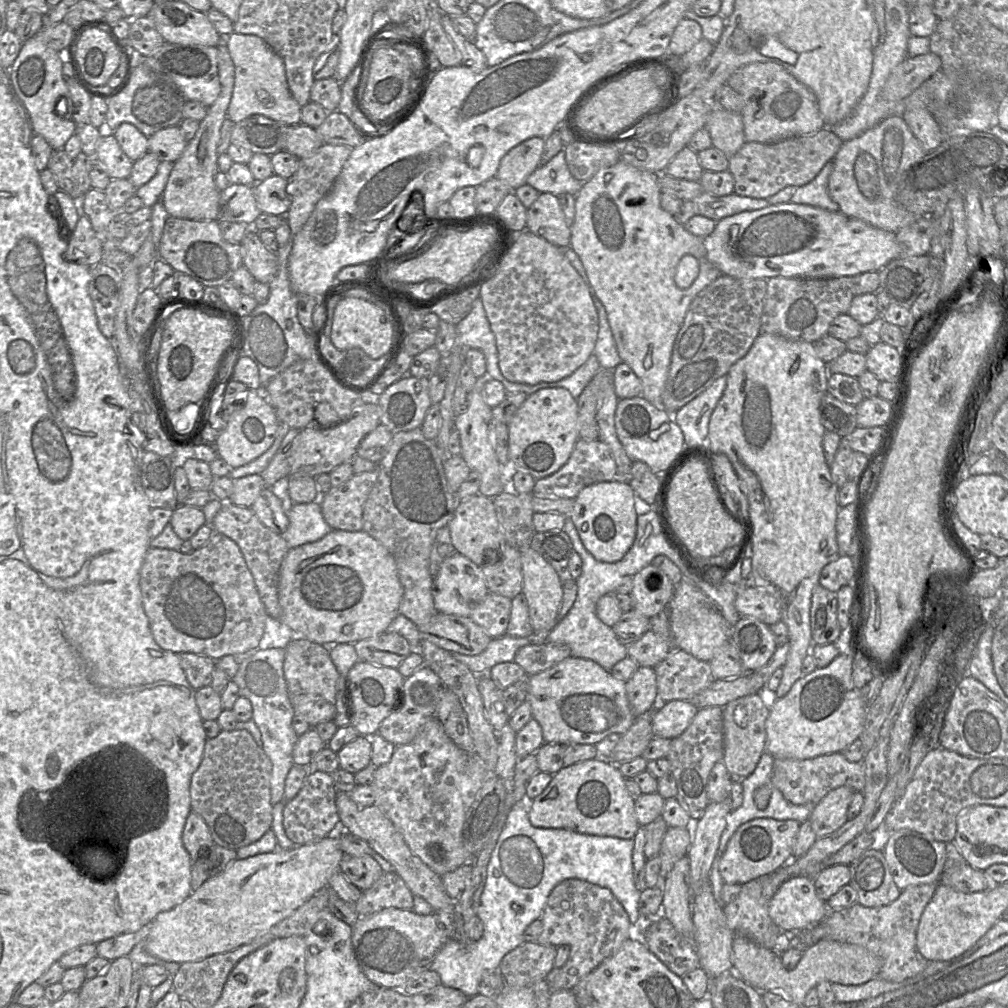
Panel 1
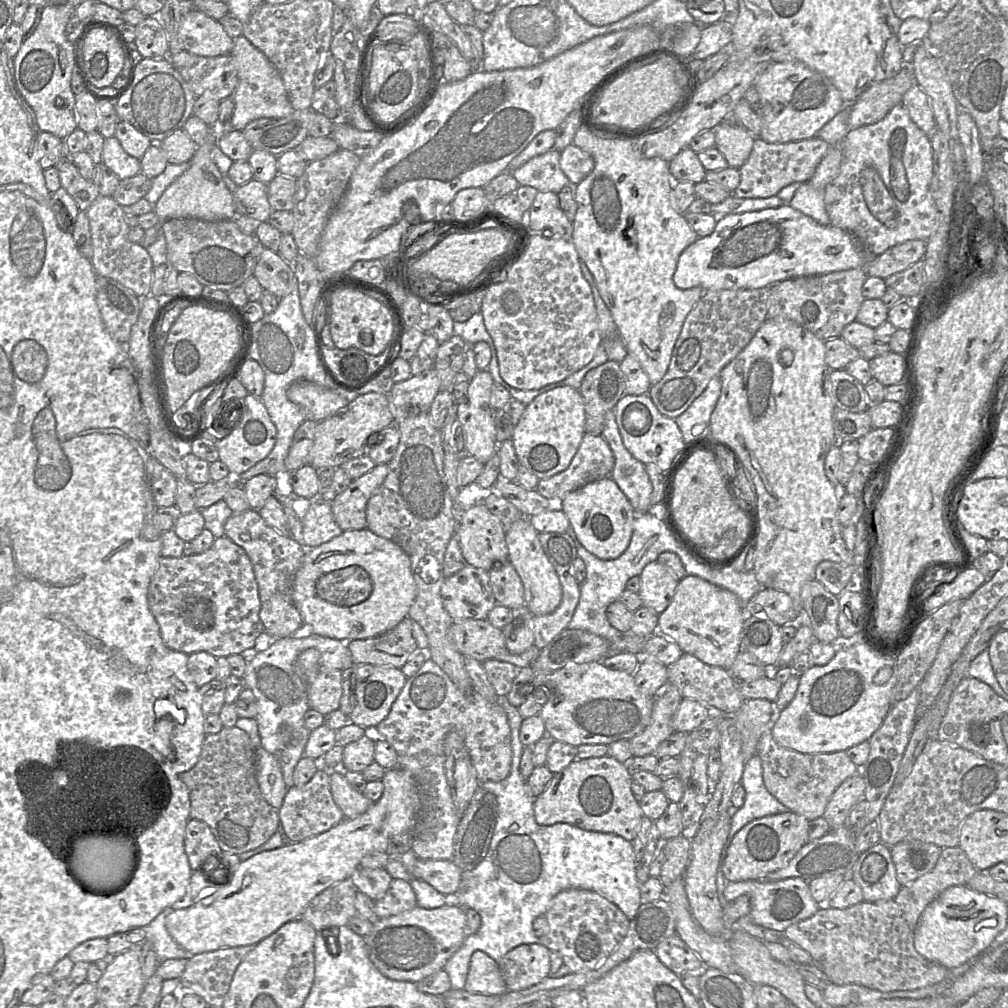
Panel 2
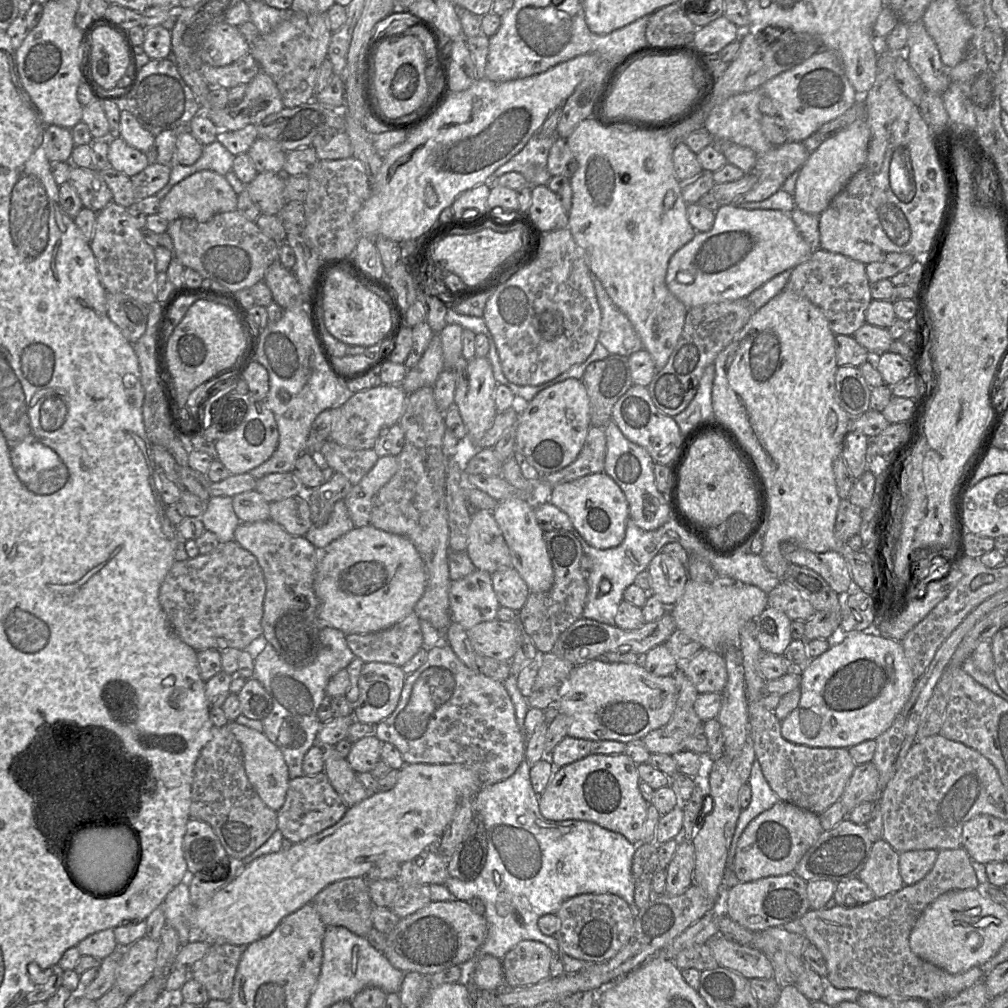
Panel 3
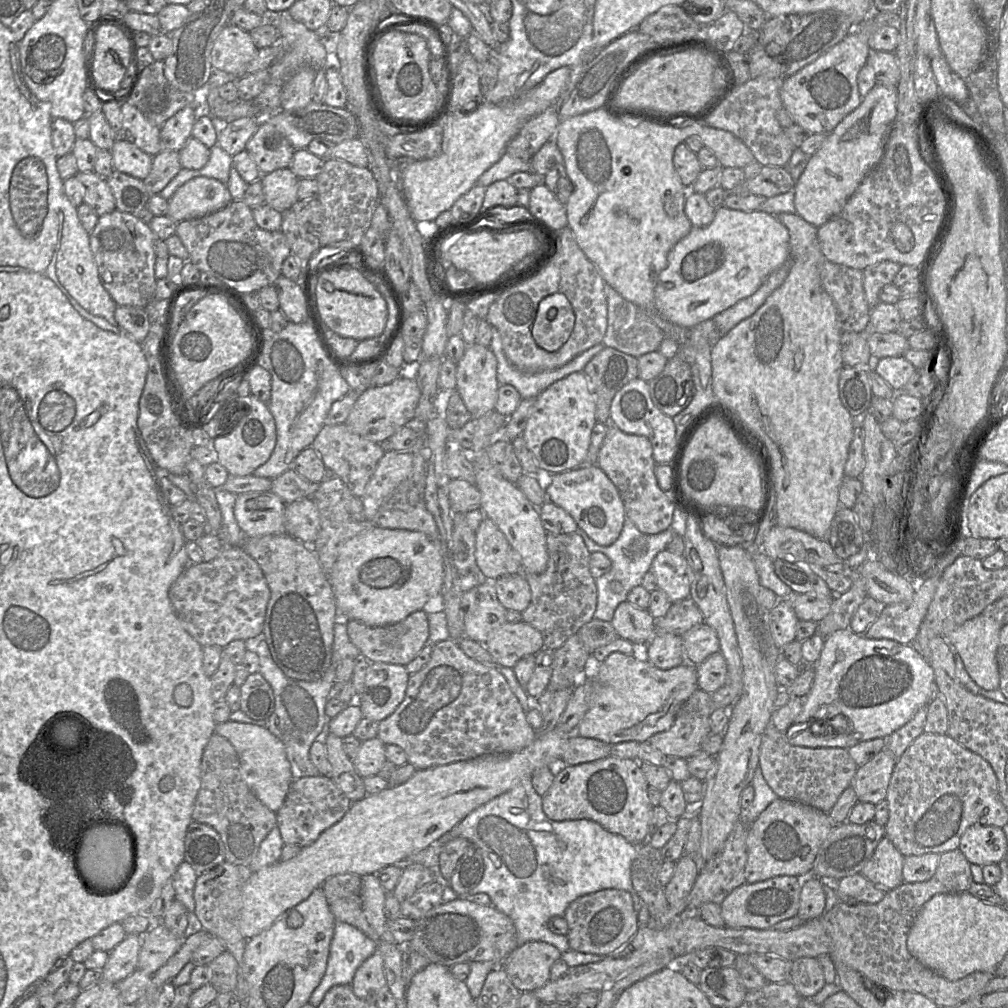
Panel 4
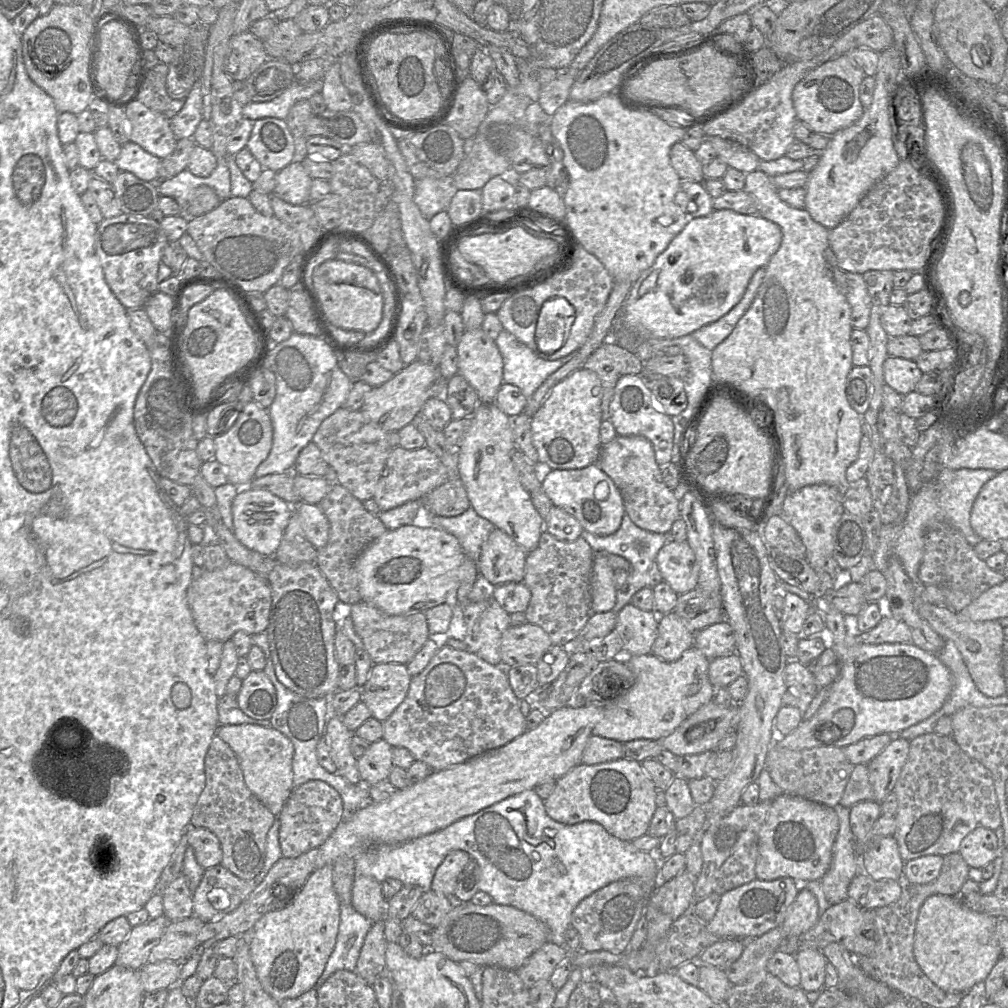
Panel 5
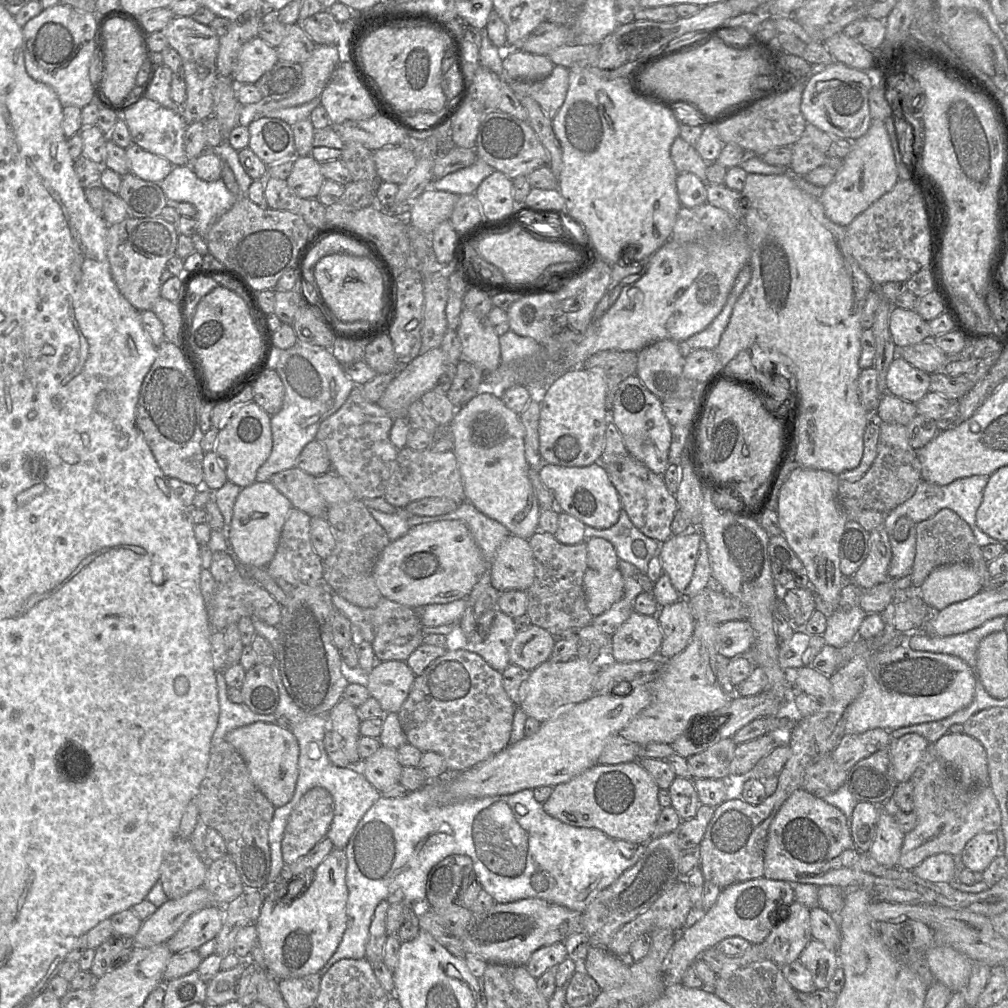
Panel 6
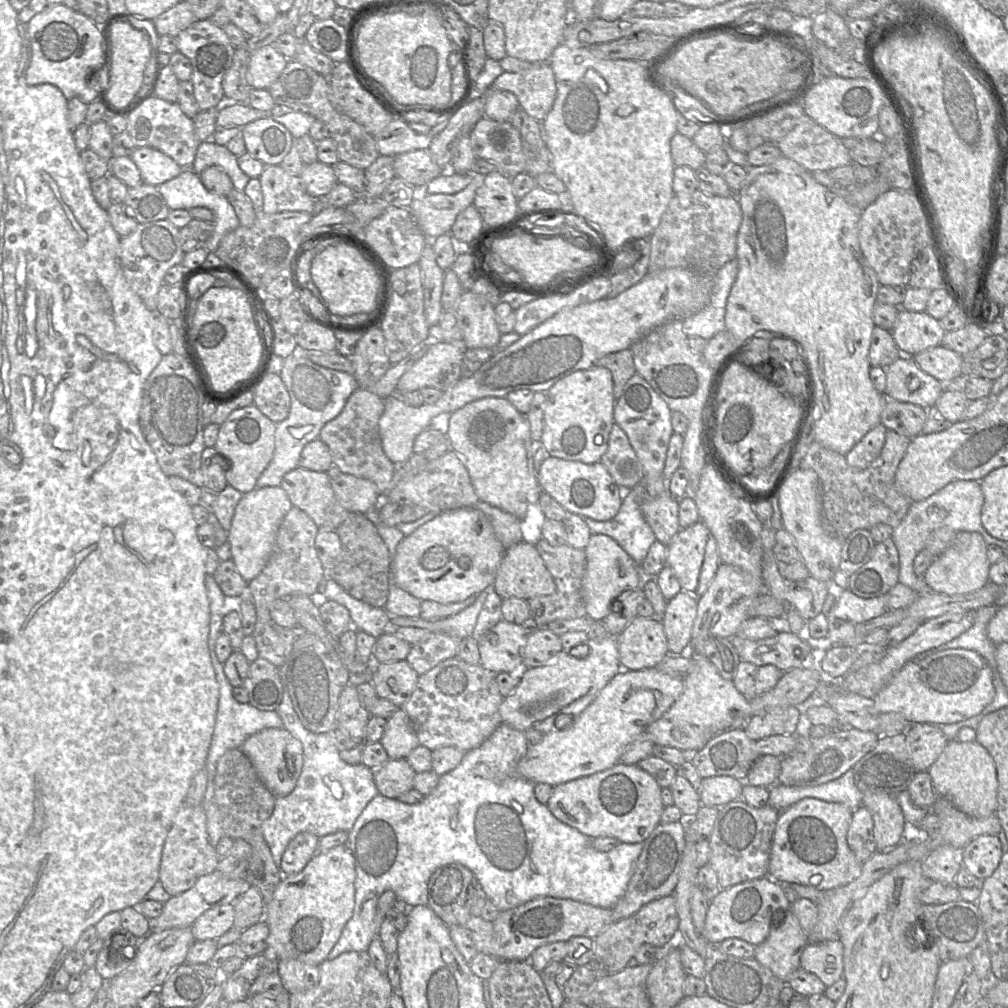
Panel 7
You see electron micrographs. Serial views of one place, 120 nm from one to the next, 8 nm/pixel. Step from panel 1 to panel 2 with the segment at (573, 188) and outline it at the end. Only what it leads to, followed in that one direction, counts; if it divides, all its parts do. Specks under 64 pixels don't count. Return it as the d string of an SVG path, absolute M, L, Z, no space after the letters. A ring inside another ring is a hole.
M553 148L533 157L511 172L512 176L521 186L531 186L539 192L559 193L563 187L571 185L560 168L560 152Z

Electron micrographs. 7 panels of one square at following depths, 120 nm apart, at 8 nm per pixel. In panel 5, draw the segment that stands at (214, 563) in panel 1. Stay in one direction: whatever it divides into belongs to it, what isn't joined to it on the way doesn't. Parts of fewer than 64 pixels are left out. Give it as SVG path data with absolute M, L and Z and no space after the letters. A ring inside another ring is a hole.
M231 561L223 568L205 570L199 579L193 580L187 601L194 623L206 641L225 643L238 631L253 636L263 633L269 626L272 592L268 582L250 569Z

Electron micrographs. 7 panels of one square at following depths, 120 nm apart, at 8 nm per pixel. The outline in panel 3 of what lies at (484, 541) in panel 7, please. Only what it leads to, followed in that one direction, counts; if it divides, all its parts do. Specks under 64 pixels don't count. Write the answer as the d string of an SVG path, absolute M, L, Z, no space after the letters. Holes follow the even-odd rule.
M372 525L354 527L325 548L317 549L314 580L314 592L319 601L317 617L322 626L339 629L345 635L379 632L403 621L415 613L415 606L426 586L425 565L414 544L404 536L382 531Z

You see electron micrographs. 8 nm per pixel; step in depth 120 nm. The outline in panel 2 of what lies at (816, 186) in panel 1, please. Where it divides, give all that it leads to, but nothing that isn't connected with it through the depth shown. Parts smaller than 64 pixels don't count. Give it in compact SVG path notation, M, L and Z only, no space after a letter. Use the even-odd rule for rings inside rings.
M804 182L788 204L820 225L829 225L830 219L825 208L824 197L825 189L815 189L809 182Z

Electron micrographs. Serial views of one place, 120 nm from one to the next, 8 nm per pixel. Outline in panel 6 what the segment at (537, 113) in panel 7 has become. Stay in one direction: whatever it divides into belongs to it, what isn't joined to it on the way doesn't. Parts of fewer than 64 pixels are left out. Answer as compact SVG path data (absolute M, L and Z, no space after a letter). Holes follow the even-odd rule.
M555 65L545 78L535 81L508 80L511 89L518 96L530 96L553 119L563 105L569 87L569 69Z

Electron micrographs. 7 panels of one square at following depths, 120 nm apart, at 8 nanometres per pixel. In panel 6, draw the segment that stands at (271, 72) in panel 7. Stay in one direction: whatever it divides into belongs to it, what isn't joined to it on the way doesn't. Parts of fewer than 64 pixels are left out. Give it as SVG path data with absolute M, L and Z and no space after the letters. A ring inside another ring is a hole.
M254 37L240 49L231 77L236 84L254 84L278 60L276 48L259 37Z

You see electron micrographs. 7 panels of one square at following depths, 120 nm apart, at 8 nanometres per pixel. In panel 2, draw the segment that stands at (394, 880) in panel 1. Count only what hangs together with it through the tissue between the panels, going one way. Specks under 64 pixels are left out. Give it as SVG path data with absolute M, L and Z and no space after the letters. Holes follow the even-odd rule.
M392 879L382 899L375 901L374 912L378 918L390 917L417 906L416 895L410 881Z

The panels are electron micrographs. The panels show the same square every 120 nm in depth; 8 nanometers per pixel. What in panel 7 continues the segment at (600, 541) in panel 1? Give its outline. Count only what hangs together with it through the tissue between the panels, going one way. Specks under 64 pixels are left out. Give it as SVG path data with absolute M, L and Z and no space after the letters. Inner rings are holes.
M550 456L541 464L537 480L541 491L555 499L566 511L596 521L612 519L620 509L623 493L625 492L614 482L606 467L600 461L585 464L579 461L569 461Z

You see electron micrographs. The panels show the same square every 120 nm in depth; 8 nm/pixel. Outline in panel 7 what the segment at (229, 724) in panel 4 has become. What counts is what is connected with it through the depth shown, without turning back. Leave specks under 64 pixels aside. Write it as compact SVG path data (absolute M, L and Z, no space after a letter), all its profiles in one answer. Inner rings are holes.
M284 727L265 728L249 736L240 749L251 761L260 780L275 797L284 797L293 791L303 766L303 746L288 730Z

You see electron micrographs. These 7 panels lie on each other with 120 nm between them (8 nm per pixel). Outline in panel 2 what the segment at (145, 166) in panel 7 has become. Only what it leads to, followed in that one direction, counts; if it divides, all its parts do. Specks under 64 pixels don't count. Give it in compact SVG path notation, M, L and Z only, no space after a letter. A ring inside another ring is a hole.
M115 136L104 140L102 162L120 180L135 176L141 172L140 159L129 155Z

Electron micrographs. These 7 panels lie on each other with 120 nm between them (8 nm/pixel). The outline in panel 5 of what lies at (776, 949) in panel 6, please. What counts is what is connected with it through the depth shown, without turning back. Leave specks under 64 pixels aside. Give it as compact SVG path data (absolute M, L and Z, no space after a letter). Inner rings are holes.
M801 887L781 924L784 938L806 932L817 923L819 917L815 895L807 888Z

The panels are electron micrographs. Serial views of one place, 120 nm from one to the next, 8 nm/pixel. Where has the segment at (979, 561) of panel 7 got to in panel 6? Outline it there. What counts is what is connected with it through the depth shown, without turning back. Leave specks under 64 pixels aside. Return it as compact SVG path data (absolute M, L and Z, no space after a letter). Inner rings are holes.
M955 563L934 569L918 591L932 613L967 600L983 588L984 582L972 566Z

